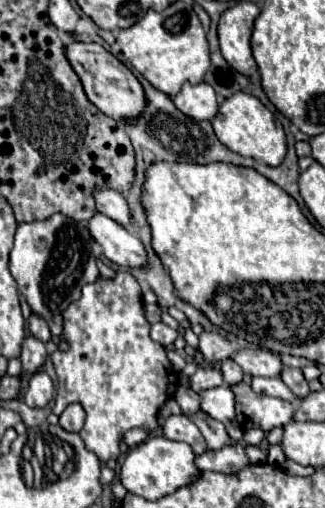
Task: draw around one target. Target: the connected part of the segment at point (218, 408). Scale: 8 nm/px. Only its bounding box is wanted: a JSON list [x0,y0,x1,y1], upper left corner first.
[201,387,243,441]

